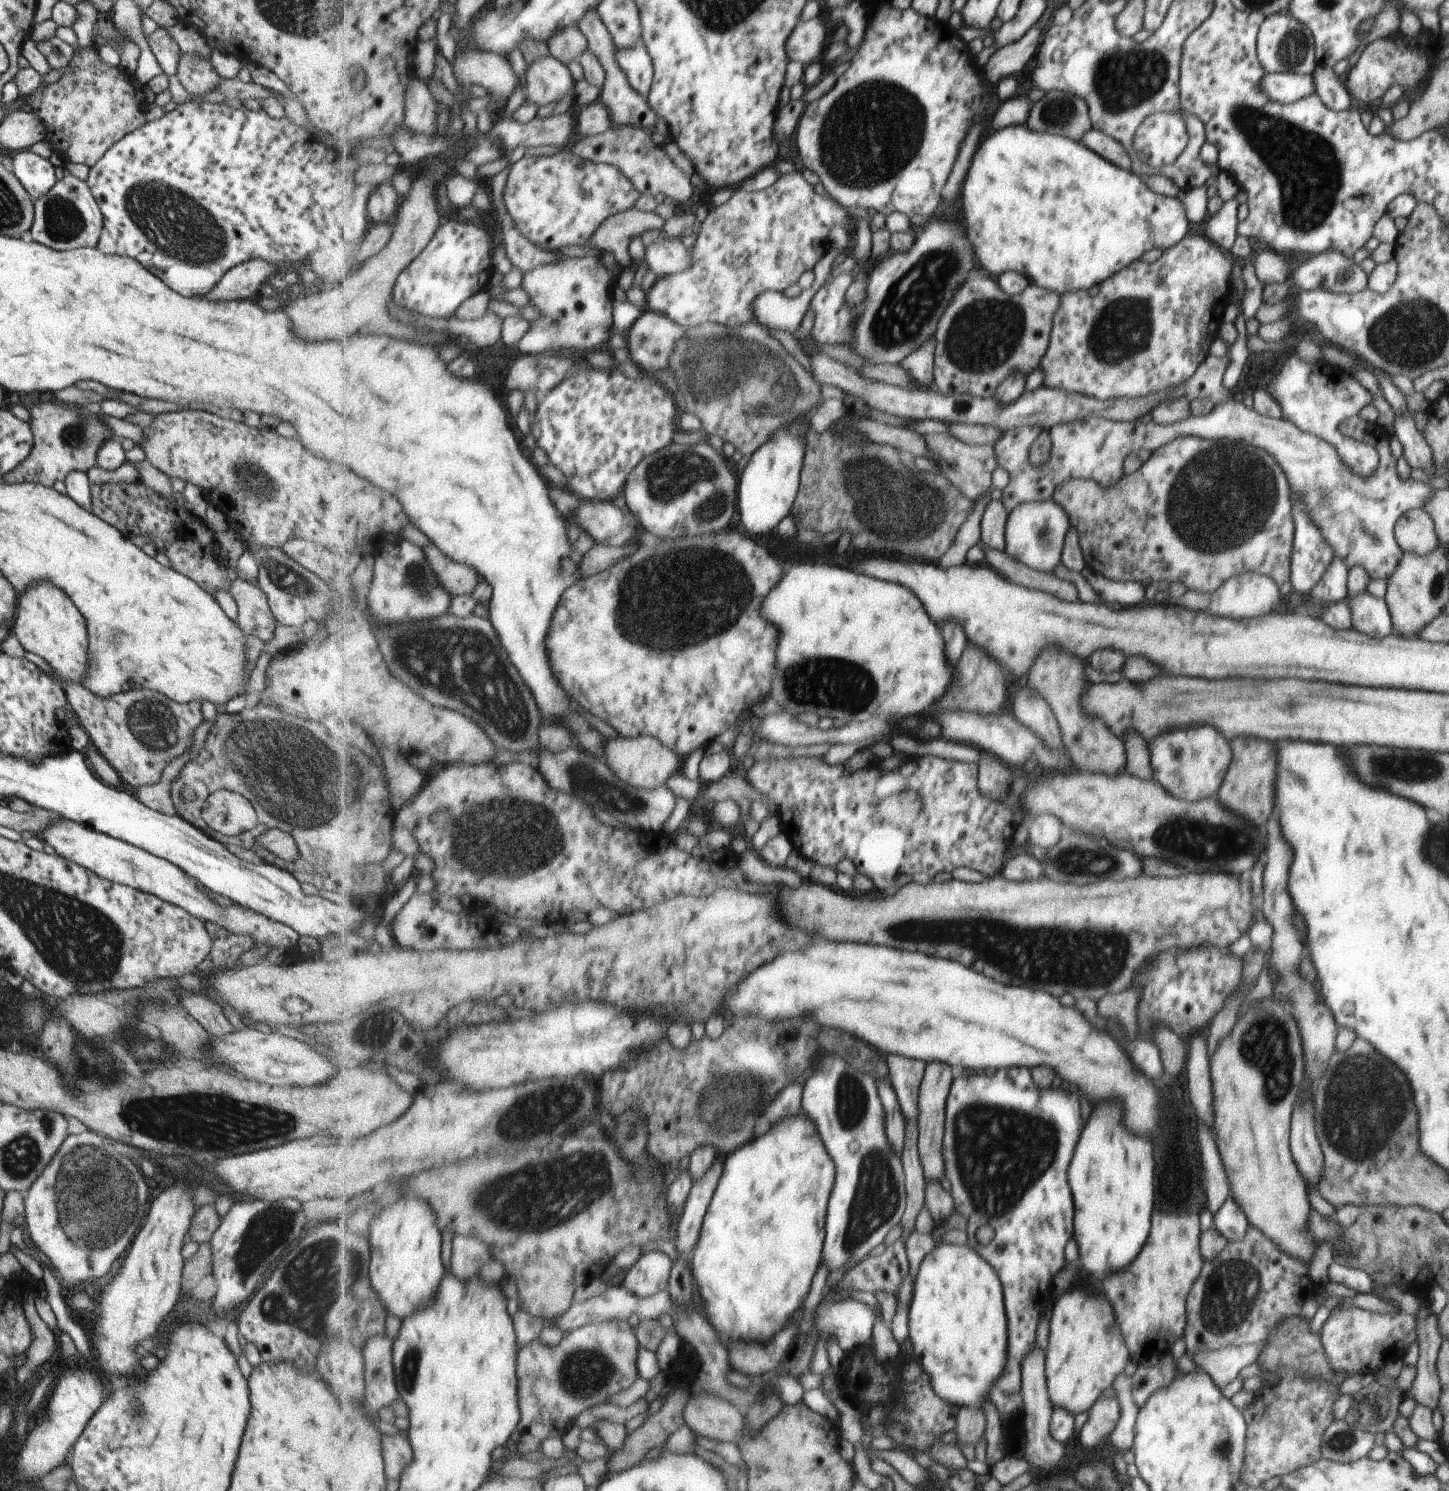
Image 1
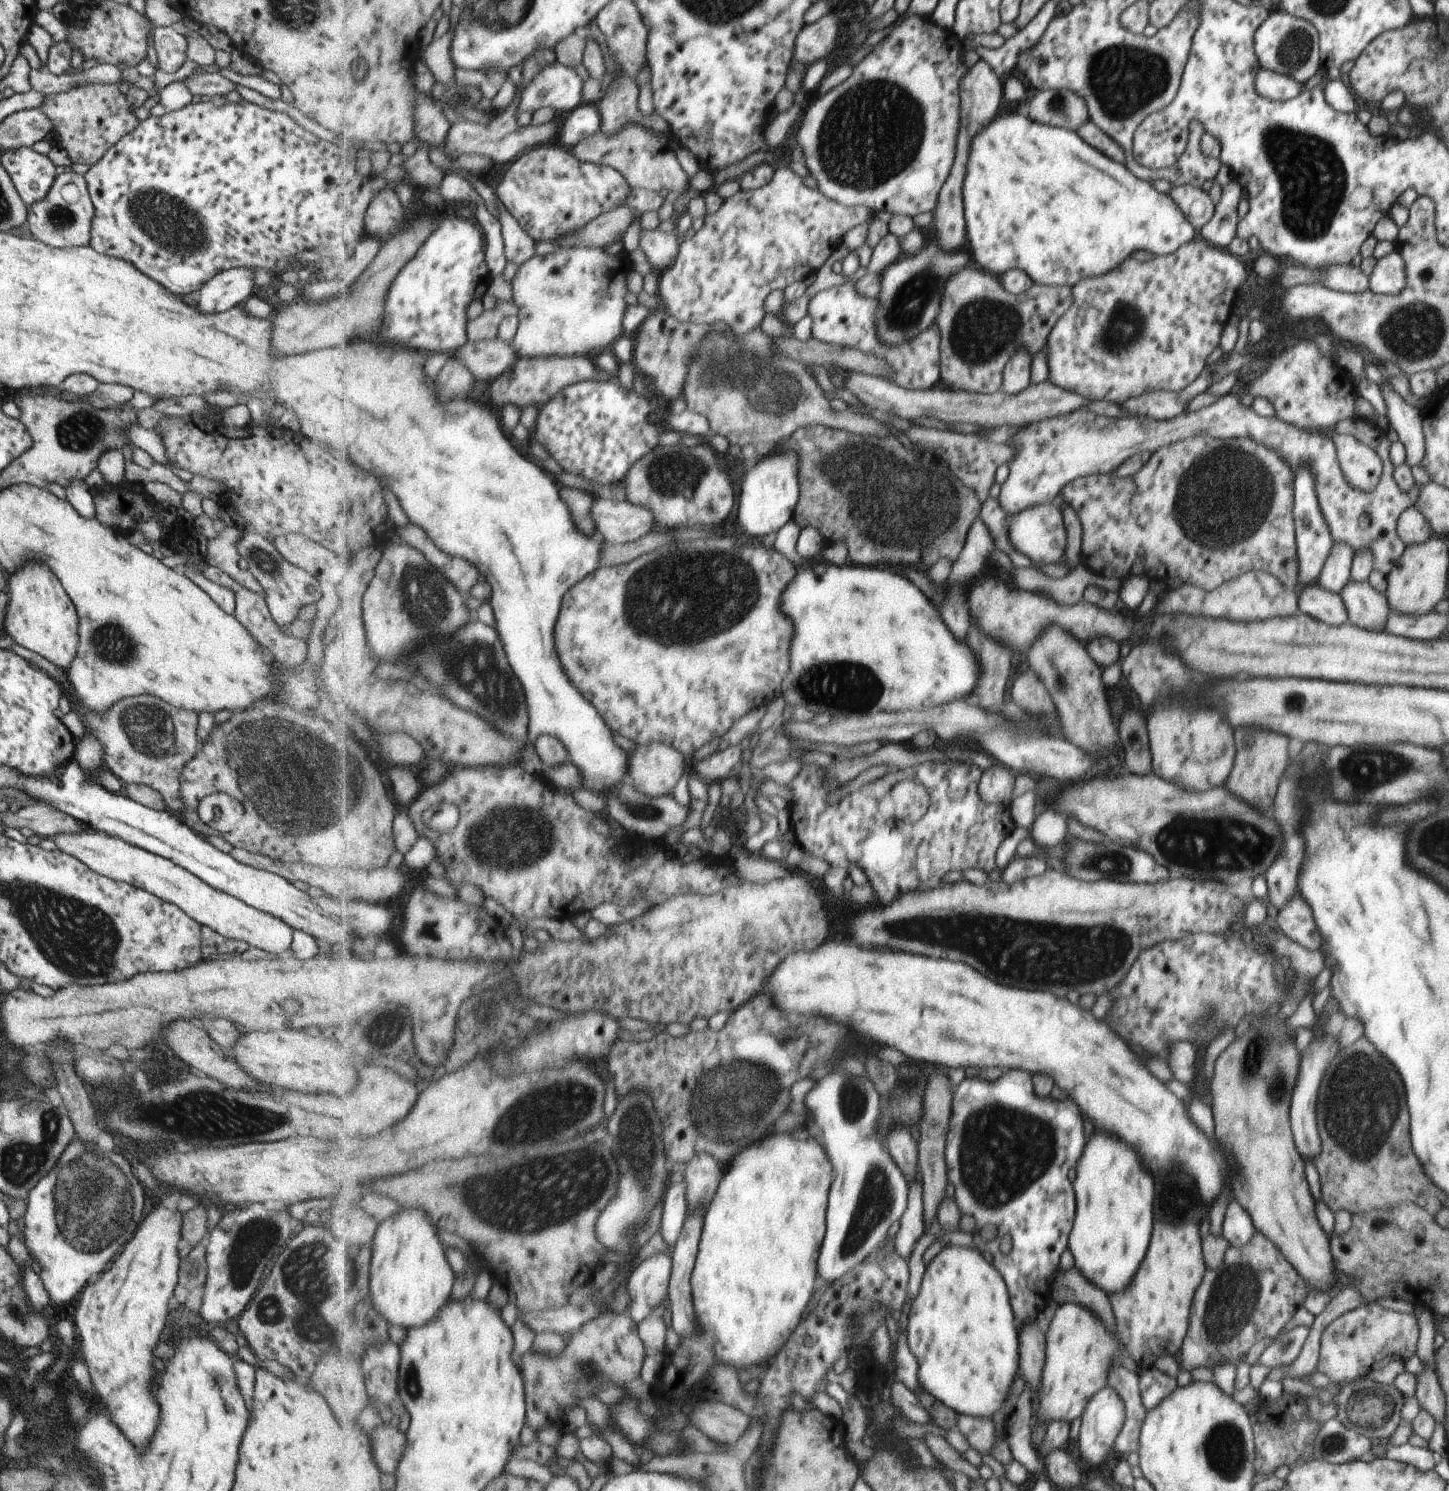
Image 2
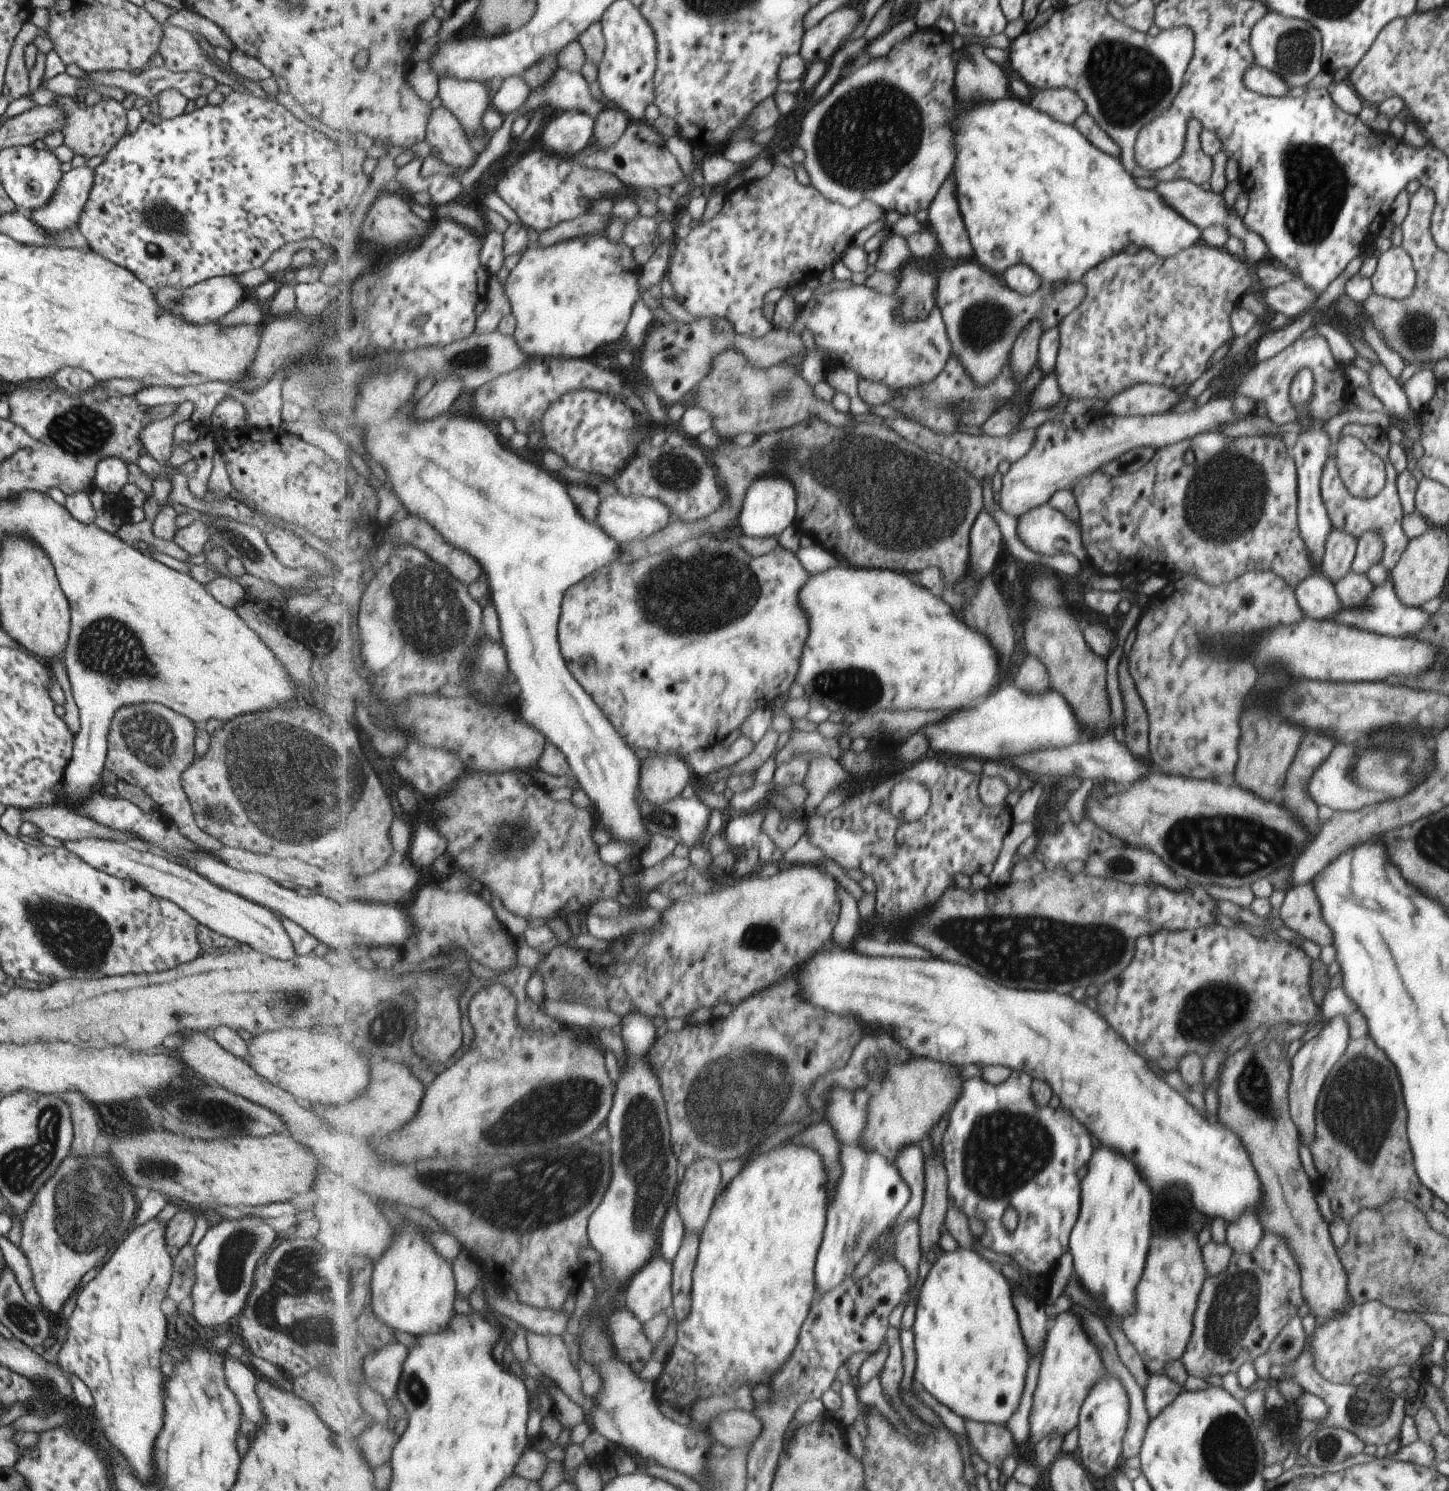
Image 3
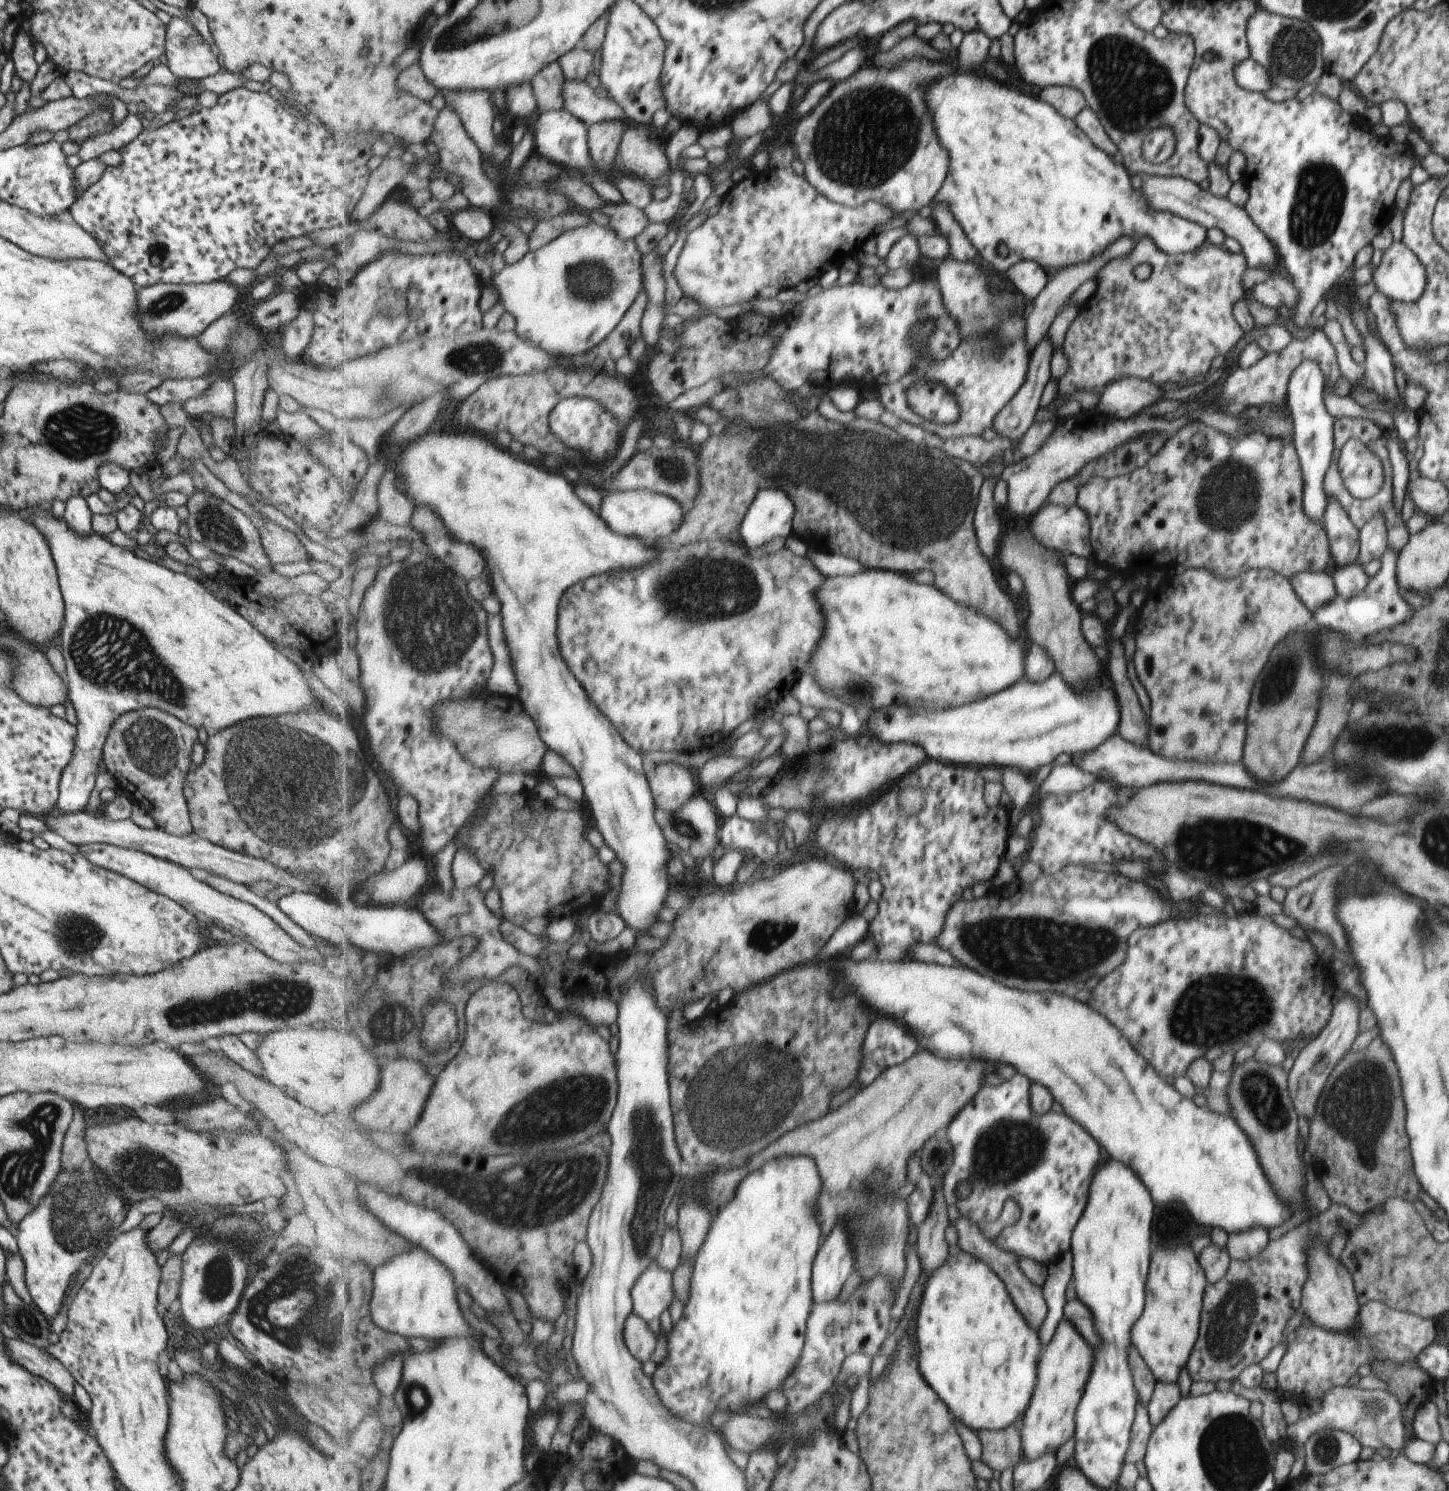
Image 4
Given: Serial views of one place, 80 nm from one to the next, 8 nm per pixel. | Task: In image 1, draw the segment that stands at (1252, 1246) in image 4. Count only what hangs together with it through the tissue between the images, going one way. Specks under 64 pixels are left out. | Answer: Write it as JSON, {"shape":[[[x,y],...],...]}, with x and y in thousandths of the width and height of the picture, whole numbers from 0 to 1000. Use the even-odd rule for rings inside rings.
{"shape":[[[850,798],[846,803],[846,806],[842,809],[842,812],[838,816],[837,823],[839,825],[849,832],[857,832],[860,829],[862,819],[860,814],[854,810],[854,808],[850,803]]]}

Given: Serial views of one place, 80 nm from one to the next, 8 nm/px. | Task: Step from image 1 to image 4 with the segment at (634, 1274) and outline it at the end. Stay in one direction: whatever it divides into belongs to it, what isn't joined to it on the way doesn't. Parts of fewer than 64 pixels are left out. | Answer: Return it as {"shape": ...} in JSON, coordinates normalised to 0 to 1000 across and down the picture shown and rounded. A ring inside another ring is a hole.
{"shape":[[[454,846],[449,848],[437,865],[438,881],[447,887],[462,879],[467,871],[466,854]]]}

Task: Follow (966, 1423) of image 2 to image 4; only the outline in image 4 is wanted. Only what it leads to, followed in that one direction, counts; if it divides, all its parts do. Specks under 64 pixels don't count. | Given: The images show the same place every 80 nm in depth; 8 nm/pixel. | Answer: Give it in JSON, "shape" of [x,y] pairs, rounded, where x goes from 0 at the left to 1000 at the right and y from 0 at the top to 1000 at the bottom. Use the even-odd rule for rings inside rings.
{"shape":[[[698,956],[689,960],[678,958],[674,962],[678,967],[678,978],[686,986],[693,987],[694,985],[701,983],[707,978],[705,964],[703,956]]]}

